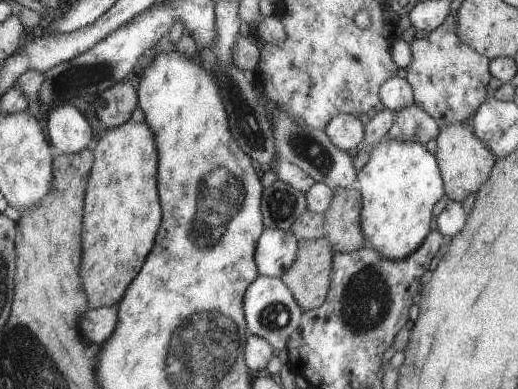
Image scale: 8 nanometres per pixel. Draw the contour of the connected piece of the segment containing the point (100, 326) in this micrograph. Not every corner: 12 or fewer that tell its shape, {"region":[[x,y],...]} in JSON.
{"region":[[117,304],[85,311],[81,332],[103,344],[113,332]]}

